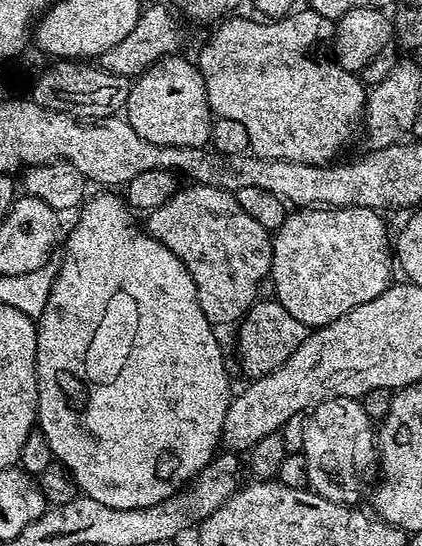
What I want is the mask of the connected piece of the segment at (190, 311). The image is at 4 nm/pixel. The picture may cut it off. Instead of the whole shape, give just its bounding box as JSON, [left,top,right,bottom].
[36,194,231,509]

